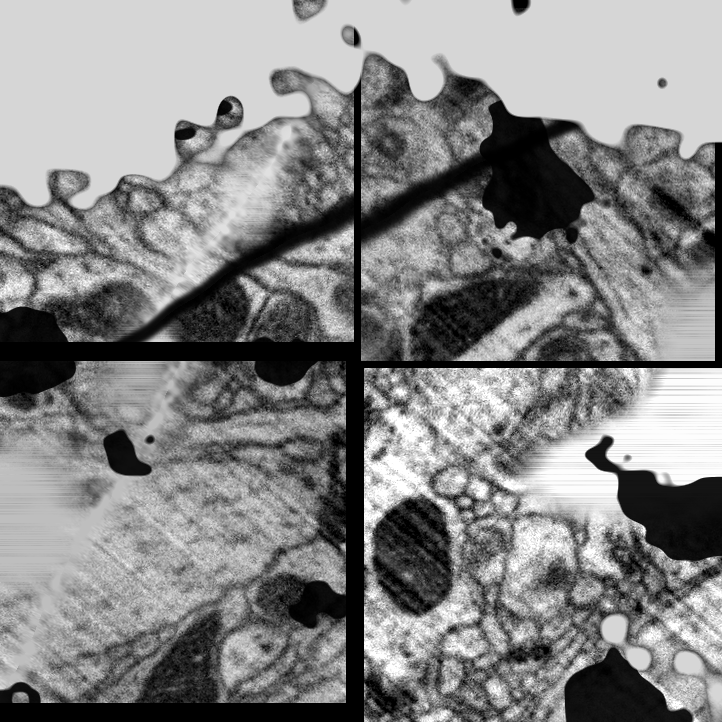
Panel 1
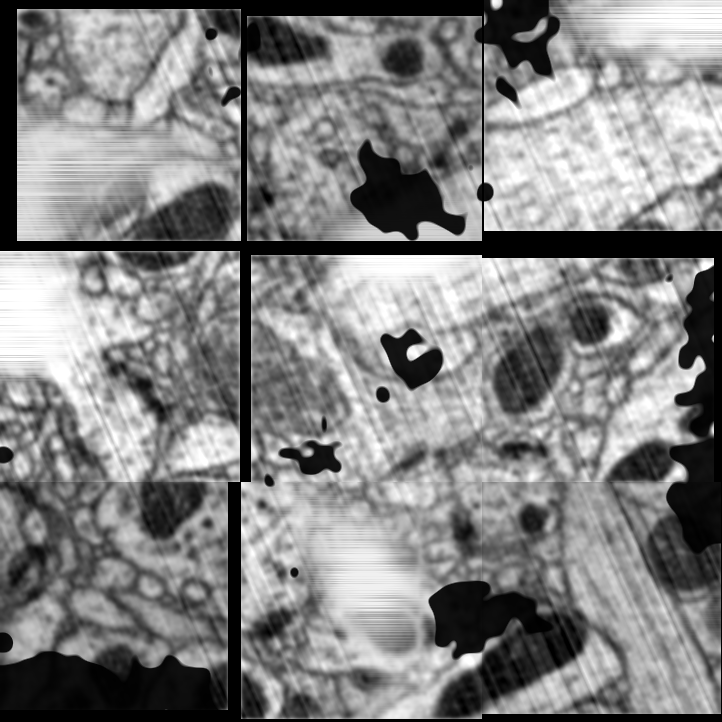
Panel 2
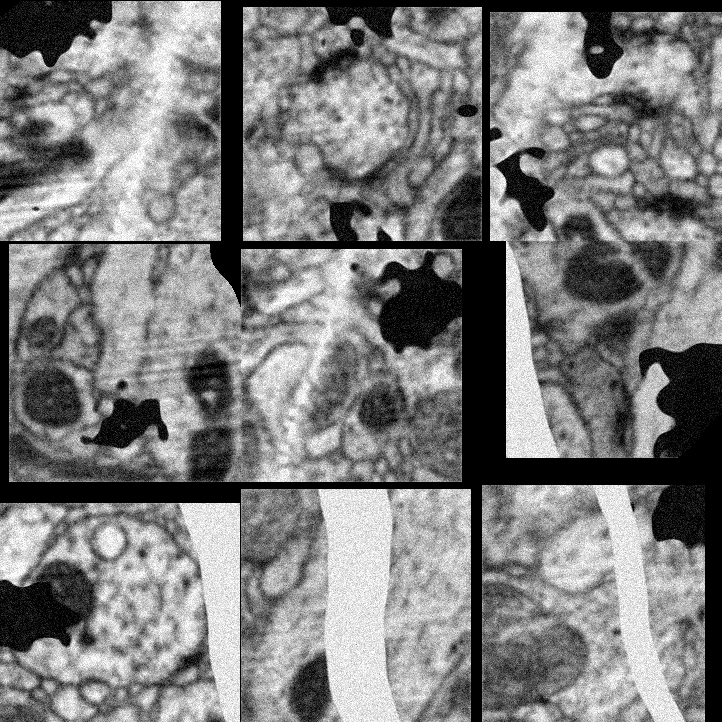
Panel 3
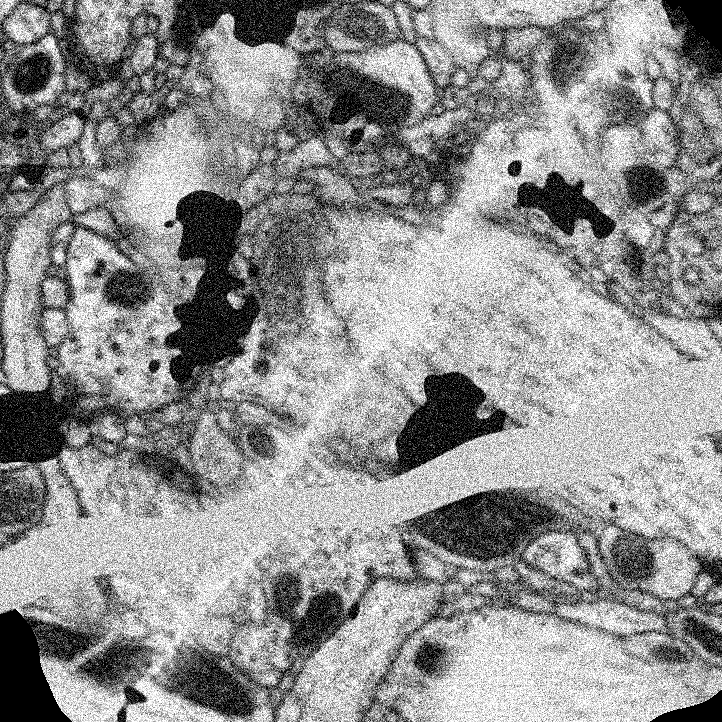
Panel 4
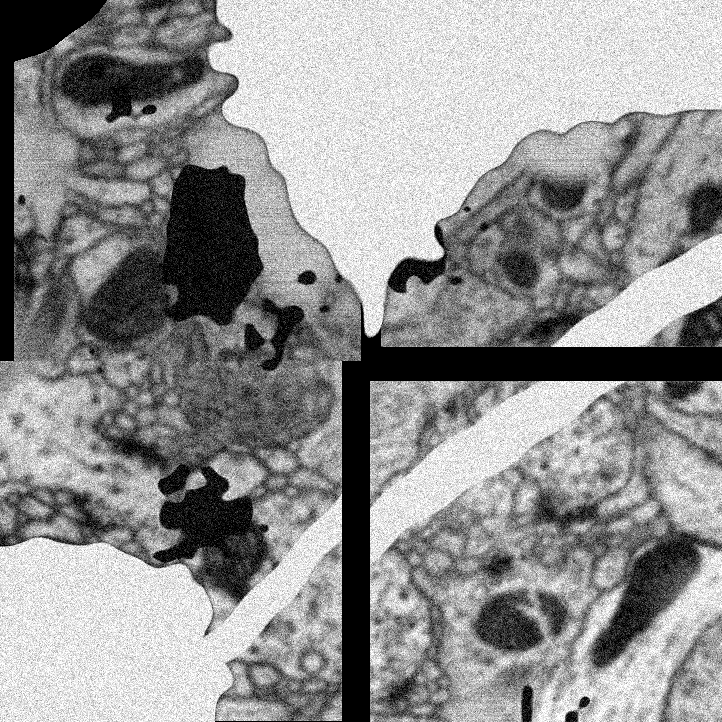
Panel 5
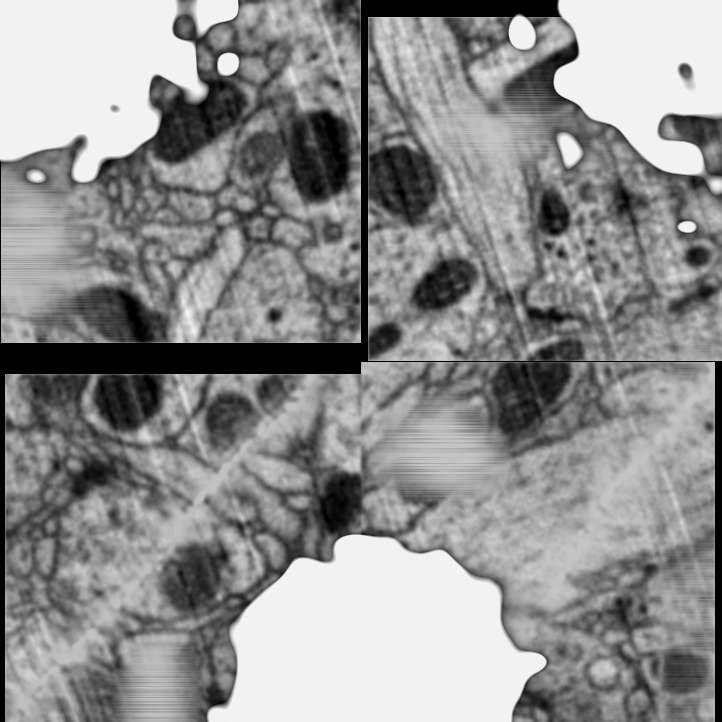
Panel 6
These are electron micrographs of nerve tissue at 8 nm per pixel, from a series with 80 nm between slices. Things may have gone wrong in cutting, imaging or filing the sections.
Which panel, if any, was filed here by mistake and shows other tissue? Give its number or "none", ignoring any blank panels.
none

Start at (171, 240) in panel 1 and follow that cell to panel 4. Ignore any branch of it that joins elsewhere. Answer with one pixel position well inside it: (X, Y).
(53, 321)

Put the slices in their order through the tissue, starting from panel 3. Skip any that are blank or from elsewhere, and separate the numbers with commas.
3, 5, 2, 6, 4, 1

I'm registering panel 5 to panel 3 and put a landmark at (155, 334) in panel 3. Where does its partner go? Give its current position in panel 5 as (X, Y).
(678, 142)

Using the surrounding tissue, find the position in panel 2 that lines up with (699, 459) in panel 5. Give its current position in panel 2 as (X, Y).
(625, 538)

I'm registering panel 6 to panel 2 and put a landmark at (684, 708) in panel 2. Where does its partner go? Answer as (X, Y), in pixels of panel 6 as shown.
(399, 28)

